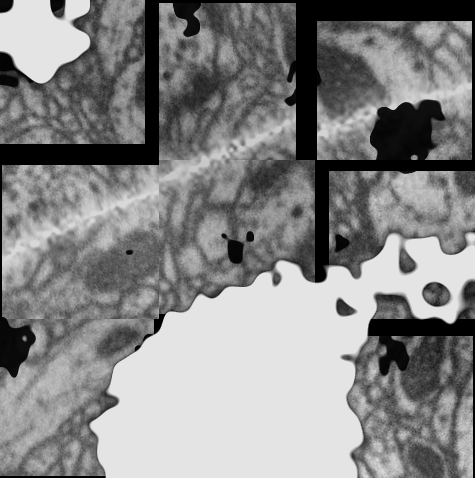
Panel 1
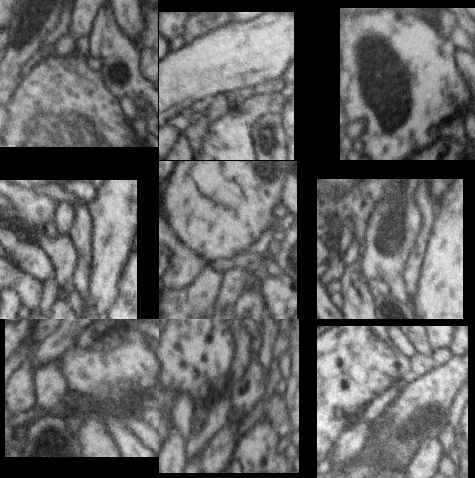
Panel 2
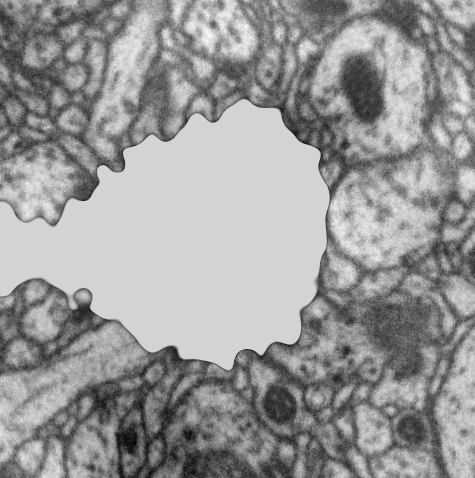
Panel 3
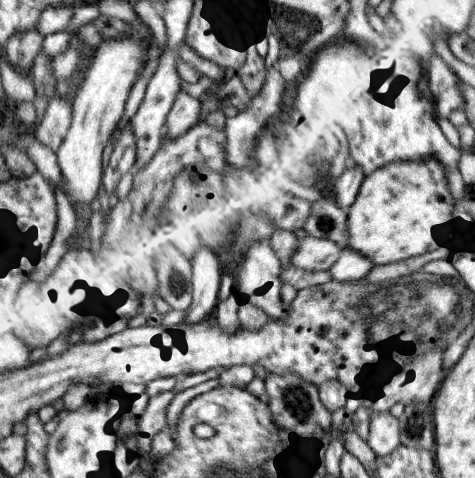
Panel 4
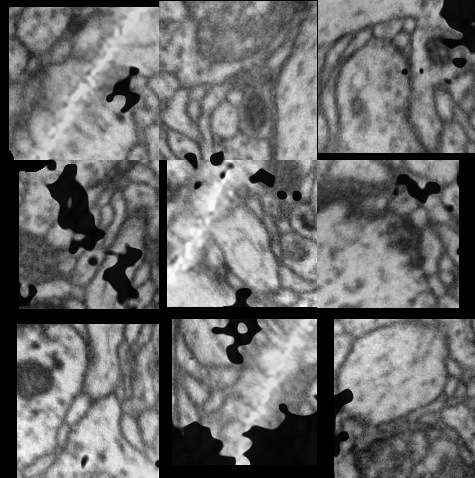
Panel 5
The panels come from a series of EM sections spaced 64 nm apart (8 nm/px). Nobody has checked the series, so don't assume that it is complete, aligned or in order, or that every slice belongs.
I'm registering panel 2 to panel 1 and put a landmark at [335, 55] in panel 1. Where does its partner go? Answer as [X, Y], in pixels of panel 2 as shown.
[374, 25]

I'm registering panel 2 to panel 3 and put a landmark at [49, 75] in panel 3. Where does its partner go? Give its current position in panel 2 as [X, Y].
[39, 251]

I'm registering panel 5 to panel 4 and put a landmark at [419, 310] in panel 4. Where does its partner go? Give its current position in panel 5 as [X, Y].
[245, 6]

